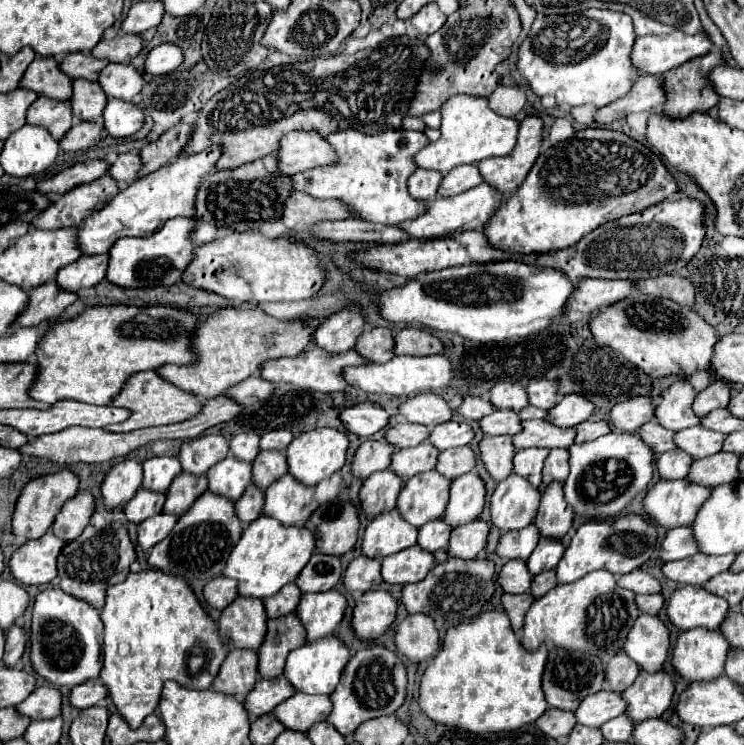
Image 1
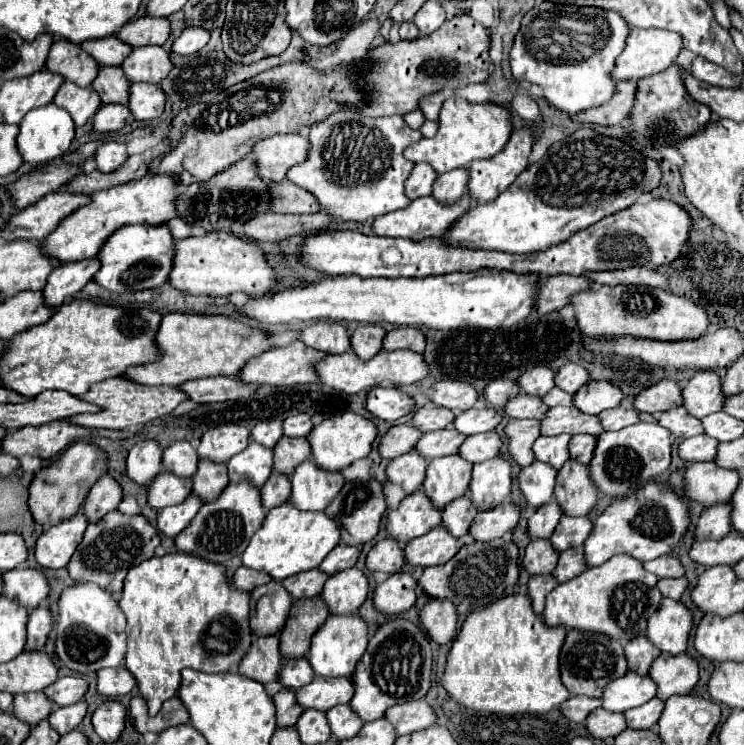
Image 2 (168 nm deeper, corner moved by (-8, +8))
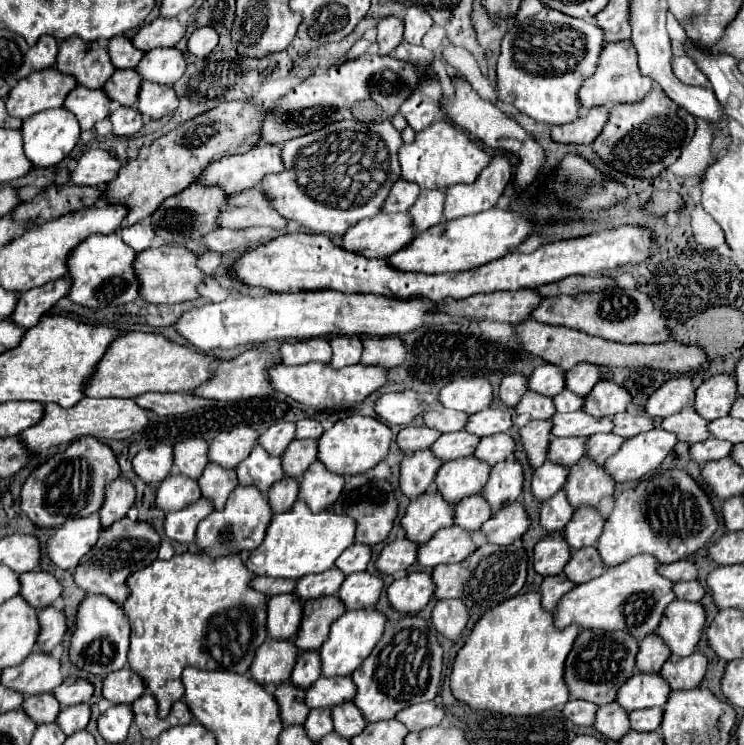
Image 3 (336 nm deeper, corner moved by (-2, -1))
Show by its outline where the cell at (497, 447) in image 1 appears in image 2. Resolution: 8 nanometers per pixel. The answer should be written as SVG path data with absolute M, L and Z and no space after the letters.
M515 419L505 427L505 433L509 437L509 453L521 467L527 467L535 461L531 447L533 441L541 435L539 425L541 421L537 419Z

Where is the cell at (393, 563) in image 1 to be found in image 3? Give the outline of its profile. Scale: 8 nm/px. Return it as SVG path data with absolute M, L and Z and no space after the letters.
M449 526L437 530L433 538L419 546L417 564L423 568L435 568L439 564L453 564L465 560L477 546L471 540L471 534L459 530L459 526Z

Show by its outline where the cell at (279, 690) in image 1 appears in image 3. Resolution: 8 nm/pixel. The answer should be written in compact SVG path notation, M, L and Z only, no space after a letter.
M317 650L307 652L307 654L299 654L297 664L293 668L293 674L291 674L291 684L307 690L319 676L321 674L319 674L319 654L317 654Z

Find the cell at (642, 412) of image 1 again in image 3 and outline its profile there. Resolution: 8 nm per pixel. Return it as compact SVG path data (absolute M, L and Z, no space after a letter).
M679 376L665 382L649 396L645 412L651 418L667 418L671 414L681 412L683 408L693 406L693 398L695 398L693 382L687 376Z

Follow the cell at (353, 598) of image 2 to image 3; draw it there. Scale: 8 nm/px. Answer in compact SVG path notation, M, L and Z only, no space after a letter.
M355 572L343 580L337 596L347 610L363 610L375 606L381 590L383 582L375 574Z

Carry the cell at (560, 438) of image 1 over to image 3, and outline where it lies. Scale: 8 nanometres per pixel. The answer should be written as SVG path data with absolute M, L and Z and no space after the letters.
M571 412L571 414L555 414L551 418L553 436L591 436L597 432L611 432L611 418L591 418L585 412Z

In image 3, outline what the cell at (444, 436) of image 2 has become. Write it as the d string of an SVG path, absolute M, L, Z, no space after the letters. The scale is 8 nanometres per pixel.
M463 430L459 432L449 432L449 434L441 434L433 444L431 444L431 452L447 462L447 460L457 460L463 456L471 456L475 446L477 446L479 438L475 438L473 434L465 434Z

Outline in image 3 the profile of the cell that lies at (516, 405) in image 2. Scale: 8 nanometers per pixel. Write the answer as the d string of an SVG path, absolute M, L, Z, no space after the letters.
M527 392L521 402L515 406L517 414L529 414L531 420L549 420L555 414L555 406L551 402L551 398L535 394L535 392Z

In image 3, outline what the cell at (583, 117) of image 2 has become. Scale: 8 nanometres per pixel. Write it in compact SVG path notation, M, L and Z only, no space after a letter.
M595 106L587 112L587 116L581 116L579 120L567 124L567 126L553 126L551 138L565 144L591 144L601 134L603 126L607 124L609 108L607 106Z

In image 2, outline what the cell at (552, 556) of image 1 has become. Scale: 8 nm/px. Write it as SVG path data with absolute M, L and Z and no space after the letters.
M563 515L555 533L551 535L551 543L557 551L565 551L569 547L579 547L589 537L589 531L593 531L593 521L587 515L585 517Z

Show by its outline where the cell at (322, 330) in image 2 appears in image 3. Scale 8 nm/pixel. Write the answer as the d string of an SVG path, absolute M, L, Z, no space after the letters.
M309 338L299 342L283 342L279 348L283 364L297 366L307 362L331 362L331 344L325 338Z

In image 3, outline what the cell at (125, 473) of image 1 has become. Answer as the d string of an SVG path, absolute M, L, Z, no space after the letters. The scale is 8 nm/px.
M159 444L149 450L141 450L133 458L133 472L147 484L159 484L171 472L171 446Z

